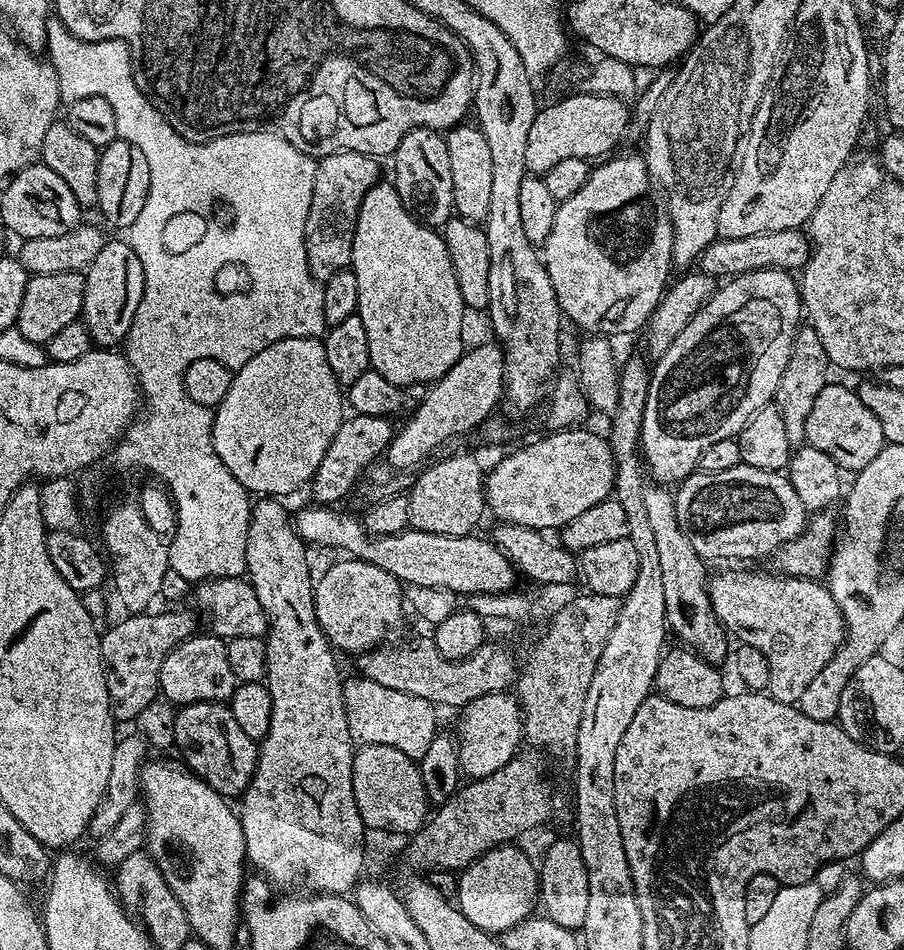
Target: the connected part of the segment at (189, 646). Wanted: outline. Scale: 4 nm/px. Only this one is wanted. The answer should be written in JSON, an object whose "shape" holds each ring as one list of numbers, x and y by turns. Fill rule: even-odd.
{"shape":[[197,634,176,645,170,654,166,654,166,662,160,667,160,691,172,706,231,701,237,683,234,670,230,670,230,661,226,659,225,641,211,634]]}

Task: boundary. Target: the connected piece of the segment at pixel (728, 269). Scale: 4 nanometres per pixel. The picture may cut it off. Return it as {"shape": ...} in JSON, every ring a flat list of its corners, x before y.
{"shape":[[801,229,770,230,766,234,746,234,746,238,717,238,700,255,698,268,713,278,731,278,763,268,777,268,783,272,795,273,807,264,809,255,810,240]]}

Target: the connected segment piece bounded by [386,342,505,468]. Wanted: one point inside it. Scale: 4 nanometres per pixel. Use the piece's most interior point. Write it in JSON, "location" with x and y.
{"location":[465,397]}

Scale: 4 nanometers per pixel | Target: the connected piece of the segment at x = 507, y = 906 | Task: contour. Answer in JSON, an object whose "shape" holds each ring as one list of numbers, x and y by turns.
{"shape":[[511,843,485,852,480,859,459,873,455,903,460,912,474,922,474,926,489,934,508,931,518,922,533,915,538,900,538,868,522,849]]}

